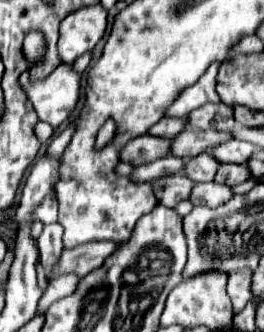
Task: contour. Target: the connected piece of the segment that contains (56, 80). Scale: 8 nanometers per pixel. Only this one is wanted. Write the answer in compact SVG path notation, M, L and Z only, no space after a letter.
M60 65L46 79L38 81L30 81L28 73L22 73L20 85L38 113L38 119L58 127L70 117L78 103L80 75L72 69L72 65Z

